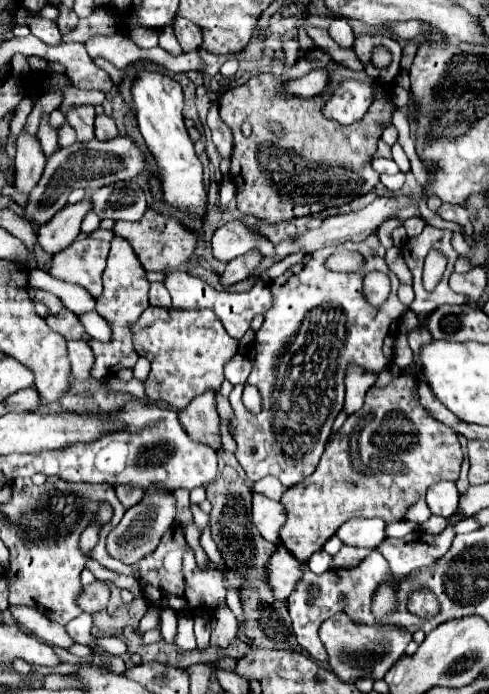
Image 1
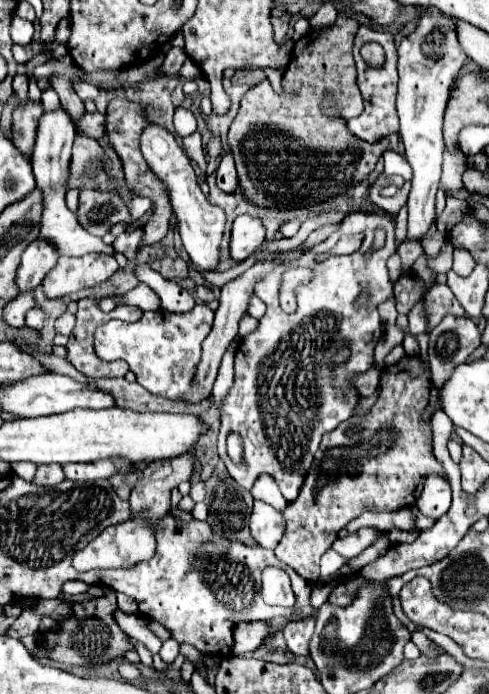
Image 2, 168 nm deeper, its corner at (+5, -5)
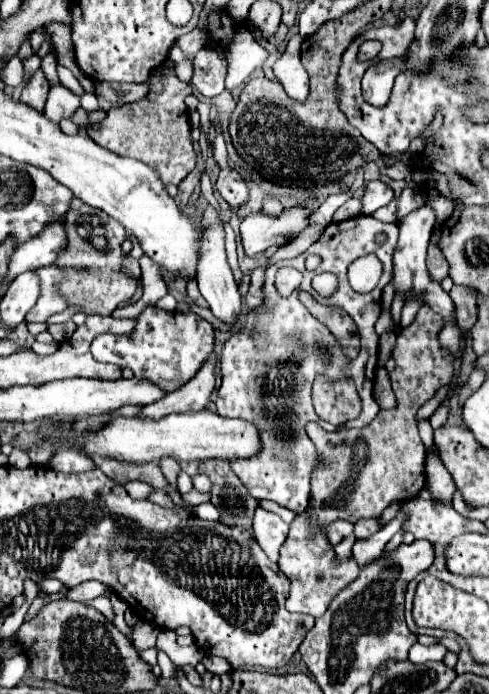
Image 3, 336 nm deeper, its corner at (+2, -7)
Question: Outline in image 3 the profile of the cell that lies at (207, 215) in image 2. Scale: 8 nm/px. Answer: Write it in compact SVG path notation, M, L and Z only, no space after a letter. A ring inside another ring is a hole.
M224 222L218 224L210 224L208 228L202 230L202 240L200 240L200 250L198 250L198 288L202 292L202 296L206 298L212 314L218 320L224 322L236 322L238 314L242 312L242 300L238 294L238 284L232 276L232 270L228 266L226 260L226 248L224 248L224 240L226 240L226 232L224 232Z

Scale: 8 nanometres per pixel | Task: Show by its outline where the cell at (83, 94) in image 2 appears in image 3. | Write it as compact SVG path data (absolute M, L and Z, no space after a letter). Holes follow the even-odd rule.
M60 66L60 68L58 68L58 76L60 76L60 82L62 82L66 88L72 88L76 96L82 96L82 94L86 94L86 90L82 88L82 84L76 80L76 76L74 76L74 74L72 74L68 68Z

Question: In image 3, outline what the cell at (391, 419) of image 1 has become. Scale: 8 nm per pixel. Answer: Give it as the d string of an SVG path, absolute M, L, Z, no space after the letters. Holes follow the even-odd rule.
M424 304L414 322L408 328L402 328L398 332L398 342L396 348L392 352L392 358L396 360L396 368L390 372L390 382L392 382L392 390L396 394L396 408L390 410L380 410L378 416L364 428L352 428L342 432L342 440L338 440L340 436L322 430L318 424L310 422L306 424L306 432L310 436L310 440L314 442L316 450L318 450L318 464L312 472L312 496L310 496L310 506L302 512L296 514L296 518L290 524L290 532L286 542L280 548L280 560L278 566L280 570L292 580L292 590L290 596L286 600L286 608L290 612L304 612L310 614L314 618L322 616L328 606L330 600L346 586L350 584L358 572L360 566L356 564L353 557L340 564L340 566L332 566L332 558L334 558L334 550L332 544L326 538L326 526L336 522L336 520L348 520L348 522L358 522L360 518L378 518L382 514L384 508L392 506L392 504L400 504L400 502L408 502L414 496L418 496L418 492L424 490L426 486L426 448L418 436L418 428L416 428L416 412L418 408L428 402L436 390L440 386L444 386L446 382L450 382L452 378L452 358L446 350L440 348L438 344L438 332L442 328L442 318L430 310L428 304Z

